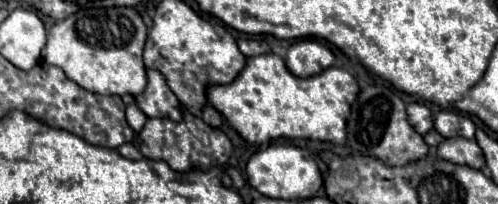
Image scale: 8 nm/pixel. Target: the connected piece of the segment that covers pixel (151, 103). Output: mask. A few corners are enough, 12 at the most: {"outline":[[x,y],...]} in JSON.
{"outline":[[148,68],[135,97],[147,118],[182,120],[182,104],[166,78]]}

